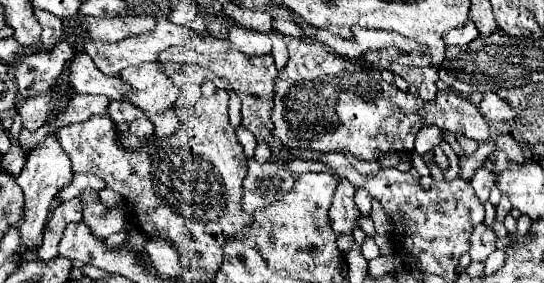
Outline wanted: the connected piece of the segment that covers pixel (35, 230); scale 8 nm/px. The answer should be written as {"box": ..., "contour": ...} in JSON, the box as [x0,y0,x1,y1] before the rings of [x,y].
{"box":[17,136,73,252],"contour":[[[45,136],[27,156],[27,164],[23,166],[21,174],[17,176],[17,184],[21,186],[23,194],[25,194],[25,206],[23,206],[23,214],[25,214],[25,222],[21,224],[21,252],[25,250],[33,250],[33,246],[37,246],[41,242],[43,236],[43,228],[47,222],[47,214],[49,214],[49,206],[55,198],[55,194],[59,190],[63,190],[65,186],[69,186],[73,180],[73,172],[71,172],[71,160],[69,156],[61,150],[59,142],[55,140],[55,136]]]}

